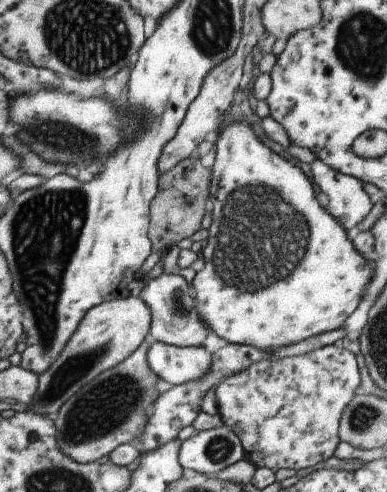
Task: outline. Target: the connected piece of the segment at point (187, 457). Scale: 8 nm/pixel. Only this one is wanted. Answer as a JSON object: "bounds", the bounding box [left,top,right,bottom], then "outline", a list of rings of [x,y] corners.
{"bounds":[179,424,244,474],"outline":[[[225,424],[200,430],[183,440],[179,449],[179,463],[185,469],[201,474],[216,474],[237,463],[244,455],[239,436]]]}

